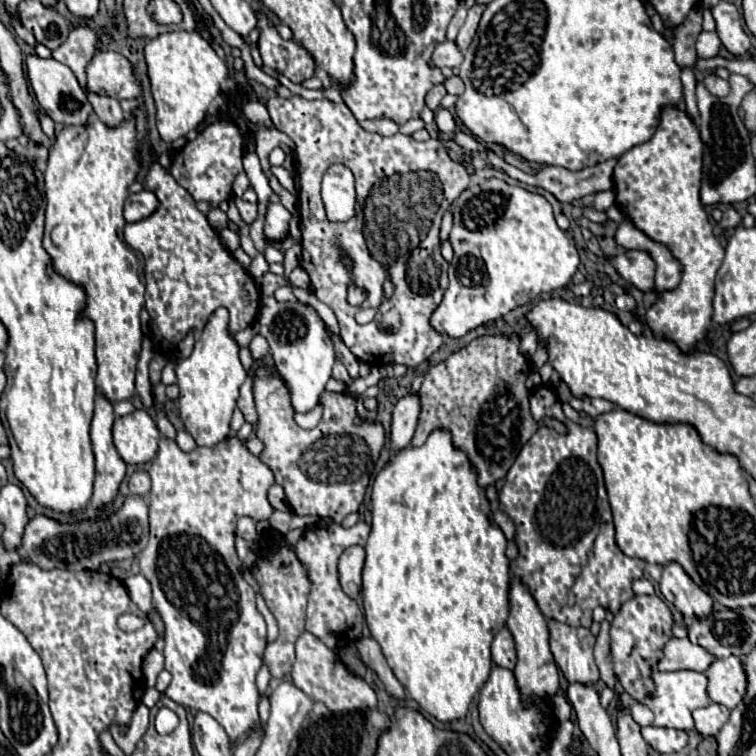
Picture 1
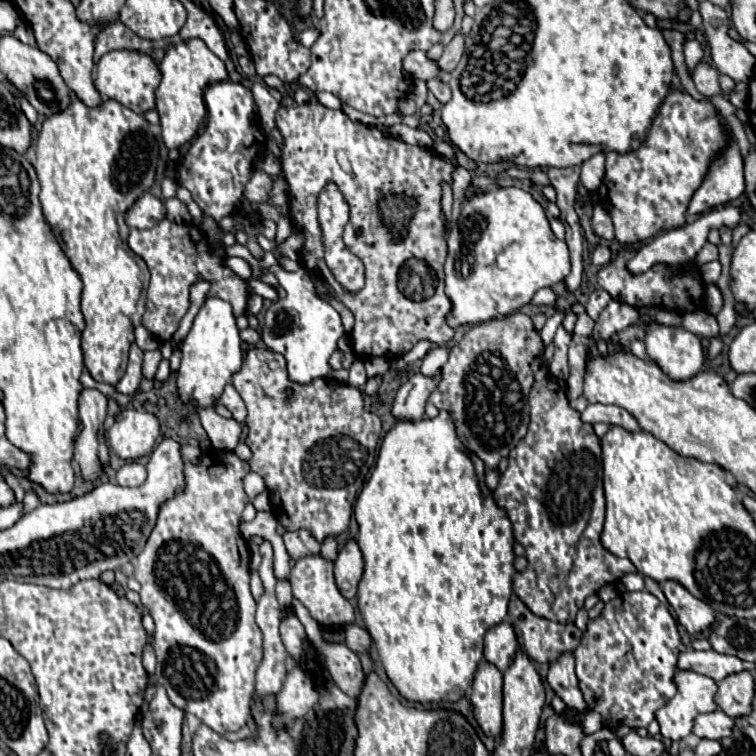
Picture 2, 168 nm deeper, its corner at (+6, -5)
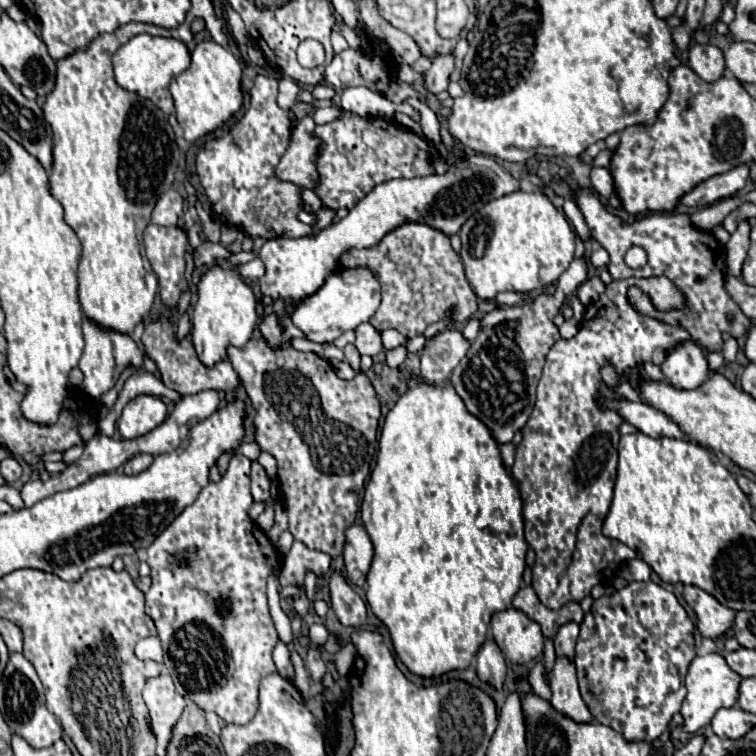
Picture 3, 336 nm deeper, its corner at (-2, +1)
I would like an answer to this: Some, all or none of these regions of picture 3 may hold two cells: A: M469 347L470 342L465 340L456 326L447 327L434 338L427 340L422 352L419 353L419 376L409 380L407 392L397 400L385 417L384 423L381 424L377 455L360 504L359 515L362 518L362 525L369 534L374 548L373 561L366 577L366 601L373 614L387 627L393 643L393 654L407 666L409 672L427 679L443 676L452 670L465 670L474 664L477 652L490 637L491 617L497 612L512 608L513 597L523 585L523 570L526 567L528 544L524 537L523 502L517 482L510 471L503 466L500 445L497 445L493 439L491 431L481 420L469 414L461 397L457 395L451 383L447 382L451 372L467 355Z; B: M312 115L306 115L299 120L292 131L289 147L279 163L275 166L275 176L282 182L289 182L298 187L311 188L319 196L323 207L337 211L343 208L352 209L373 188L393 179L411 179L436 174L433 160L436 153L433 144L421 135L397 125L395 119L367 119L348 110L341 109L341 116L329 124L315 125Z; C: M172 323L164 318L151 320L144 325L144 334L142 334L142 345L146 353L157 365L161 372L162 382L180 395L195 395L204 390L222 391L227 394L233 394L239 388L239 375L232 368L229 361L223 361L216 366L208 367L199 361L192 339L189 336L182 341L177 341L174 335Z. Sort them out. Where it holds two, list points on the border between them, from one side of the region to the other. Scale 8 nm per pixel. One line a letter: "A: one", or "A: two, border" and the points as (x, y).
A: two, border (419, 375), (429, 384), (439, 385), (446, 382)
B: two, border (314, 124), (313, 134), (320, 143), (314, 157), (317, 177), (312, 188)
C: one

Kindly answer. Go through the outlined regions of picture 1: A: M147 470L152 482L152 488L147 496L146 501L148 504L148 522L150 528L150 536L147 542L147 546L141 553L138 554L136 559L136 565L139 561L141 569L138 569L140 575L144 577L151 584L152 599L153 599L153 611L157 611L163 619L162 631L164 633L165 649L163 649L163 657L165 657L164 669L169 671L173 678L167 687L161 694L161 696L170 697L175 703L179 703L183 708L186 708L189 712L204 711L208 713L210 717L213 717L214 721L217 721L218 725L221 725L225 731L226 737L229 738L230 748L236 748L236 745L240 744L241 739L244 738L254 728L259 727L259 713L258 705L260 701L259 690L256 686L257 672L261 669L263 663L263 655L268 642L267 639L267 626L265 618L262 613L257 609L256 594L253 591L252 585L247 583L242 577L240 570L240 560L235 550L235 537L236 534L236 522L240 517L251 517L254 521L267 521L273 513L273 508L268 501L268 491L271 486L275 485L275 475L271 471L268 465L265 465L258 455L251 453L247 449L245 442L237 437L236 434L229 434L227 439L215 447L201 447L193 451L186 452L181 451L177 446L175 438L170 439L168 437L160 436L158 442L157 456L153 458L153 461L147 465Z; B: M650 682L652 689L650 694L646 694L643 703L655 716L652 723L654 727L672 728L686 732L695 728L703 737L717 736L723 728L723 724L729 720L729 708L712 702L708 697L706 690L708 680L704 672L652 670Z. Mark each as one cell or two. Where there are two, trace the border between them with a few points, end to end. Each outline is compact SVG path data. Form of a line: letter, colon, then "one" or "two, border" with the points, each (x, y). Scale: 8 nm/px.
A: one
B: two, border (711, 702), (705, 706), (695, 708), (691, 712), (694, 727)

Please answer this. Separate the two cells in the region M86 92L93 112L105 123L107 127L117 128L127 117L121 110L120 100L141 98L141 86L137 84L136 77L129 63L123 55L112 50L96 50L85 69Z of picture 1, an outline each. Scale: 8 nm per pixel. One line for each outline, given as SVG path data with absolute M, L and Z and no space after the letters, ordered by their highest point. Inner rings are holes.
M96 50L85 73L86 92L118 100L142 96L131 63L116 51Z
M87 92L89 104L92 106L93 112L105 123L107 127L117 128L127 117L121 110L120 100L111 97L94 95Z

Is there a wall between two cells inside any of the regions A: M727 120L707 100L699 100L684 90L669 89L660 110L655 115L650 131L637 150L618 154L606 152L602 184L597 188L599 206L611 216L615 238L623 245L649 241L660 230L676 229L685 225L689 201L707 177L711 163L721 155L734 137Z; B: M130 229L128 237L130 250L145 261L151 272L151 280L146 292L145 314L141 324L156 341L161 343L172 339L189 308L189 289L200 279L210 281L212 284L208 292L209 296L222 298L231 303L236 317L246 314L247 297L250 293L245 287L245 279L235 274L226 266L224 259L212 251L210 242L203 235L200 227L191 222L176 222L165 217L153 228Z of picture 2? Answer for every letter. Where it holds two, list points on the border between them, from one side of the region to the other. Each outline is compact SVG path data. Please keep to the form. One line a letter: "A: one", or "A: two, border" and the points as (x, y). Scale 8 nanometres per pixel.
A: one
B: one

